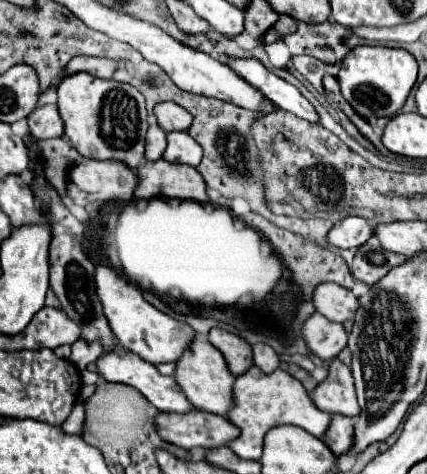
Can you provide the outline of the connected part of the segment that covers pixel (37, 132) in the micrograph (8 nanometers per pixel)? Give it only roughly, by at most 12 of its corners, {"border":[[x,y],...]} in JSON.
{"border":[[57,104],[37,106],[29,116],[29,134],[37,140],[59,138],[63,120]]}

